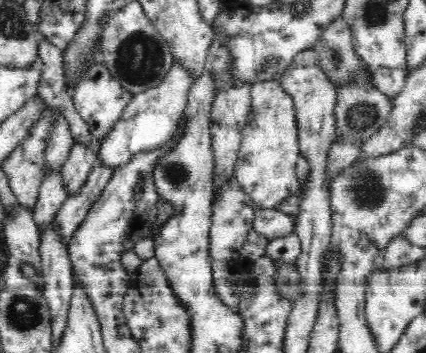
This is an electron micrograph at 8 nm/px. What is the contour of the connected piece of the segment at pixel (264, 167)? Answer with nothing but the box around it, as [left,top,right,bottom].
[234,81,301,209]

